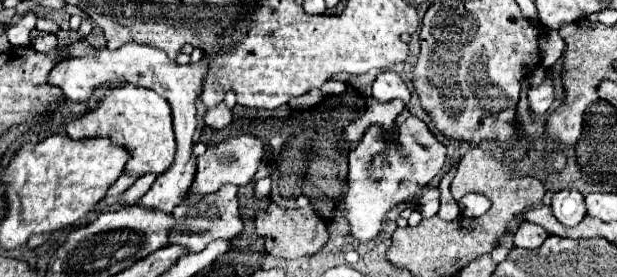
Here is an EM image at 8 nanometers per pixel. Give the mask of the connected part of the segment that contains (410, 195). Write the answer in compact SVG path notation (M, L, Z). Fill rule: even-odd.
M411 116L393 136L371 126L357 148L349 152L349 190L345 194L343 210L349 216L351 232L357 240L373 240L381 228L385 214L397 204L413 200L443 168L447 148L431 134L431 130L415 116Z

